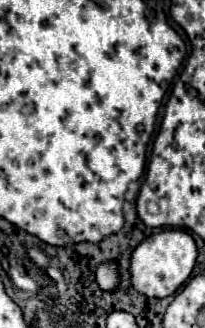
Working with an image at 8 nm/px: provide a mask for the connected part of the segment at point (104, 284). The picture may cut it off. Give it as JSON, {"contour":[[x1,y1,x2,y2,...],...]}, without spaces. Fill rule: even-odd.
{"contour":[[116,260,102,262,102,264,96,268,96,284,98,284,98,288,100,288,102,292,114,294,114,290,120,286,120,272,118,272]]}

